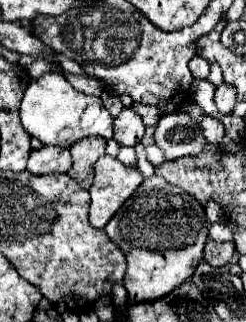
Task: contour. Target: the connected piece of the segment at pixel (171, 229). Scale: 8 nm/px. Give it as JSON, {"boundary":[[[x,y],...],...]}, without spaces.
{"boundary":[[[153,175],[121,205],[107,223],[105,233],[127,257],[123,285],[129,293],[129,303],[133,305],[165,297],[183,281],[191,279],[195,267],[203,259],[203,247],[209,239],[209,223],[203,205],[199,205],[195,197],[169,185],[163,177]]]}

